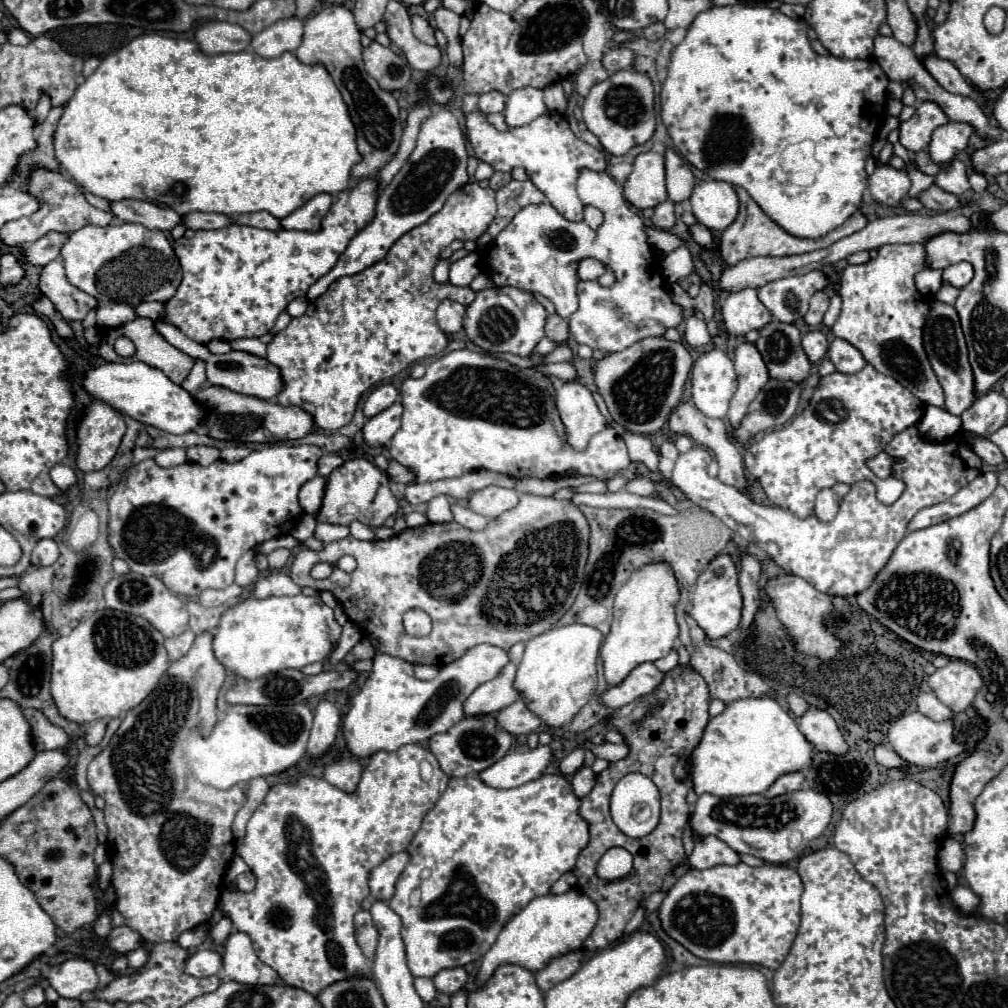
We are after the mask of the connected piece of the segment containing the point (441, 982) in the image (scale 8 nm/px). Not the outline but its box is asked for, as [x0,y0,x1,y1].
[434,968,468,996]

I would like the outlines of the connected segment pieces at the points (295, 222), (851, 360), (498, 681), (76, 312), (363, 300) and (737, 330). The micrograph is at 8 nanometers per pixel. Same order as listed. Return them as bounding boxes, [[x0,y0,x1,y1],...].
[[280,194,332,230],[828,338,866,374],[464,662,522,716],[40,260,96,320],[266,180,496,430],[722,288,772,336]]

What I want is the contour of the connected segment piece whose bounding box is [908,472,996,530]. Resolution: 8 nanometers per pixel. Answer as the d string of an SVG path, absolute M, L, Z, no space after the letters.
M994 472L980 474L970 484L960 488L952 498L932 506L932 508L920 510L912 518L908 530L920 530L920 528L926 528L926 526L950 520L954 516L960 516L960 514L976 508L980 502L984 502L994 492L994 488L996 488L996 474Z

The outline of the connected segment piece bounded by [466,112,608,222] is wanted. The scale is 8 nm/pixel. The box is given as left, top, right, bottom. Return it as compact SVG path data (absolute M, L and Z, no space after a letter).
M470 112L466 116L466 130L468 130L470 146L482 162L490 164L498 172L510 172L512 168L524 168L532 184L546 196L546 200L566 220L572 220L572 222L580 222L582 210L584 210L584 204L580 202L578 192L576 192L576 180L580 172L584 168L594 170L594 172L604 172L608 168L606 156L600 150L576 138L564 114L558 114L558 112L548 112L532 120L526 126L510 128L506 132L498 132L480 112Z

